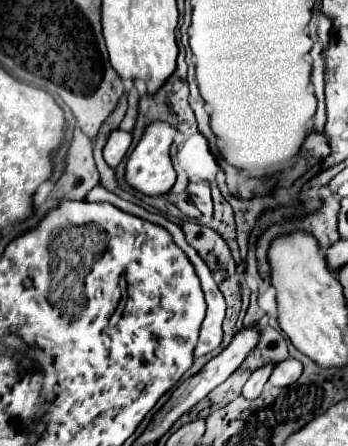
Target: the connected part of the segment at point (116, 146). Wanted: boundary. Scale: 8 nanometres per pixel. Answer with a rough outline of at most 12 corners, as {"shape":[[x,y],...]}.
{"shape":[[121,129],[111,133],[103,149],[107,165],[115,169],[133,141]]}

